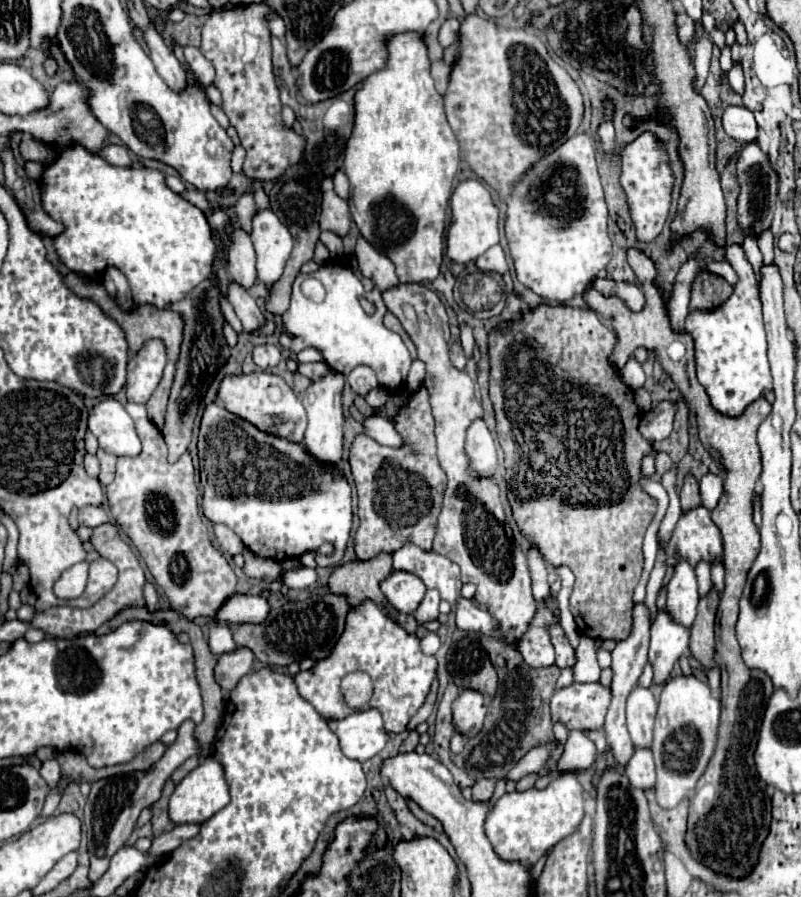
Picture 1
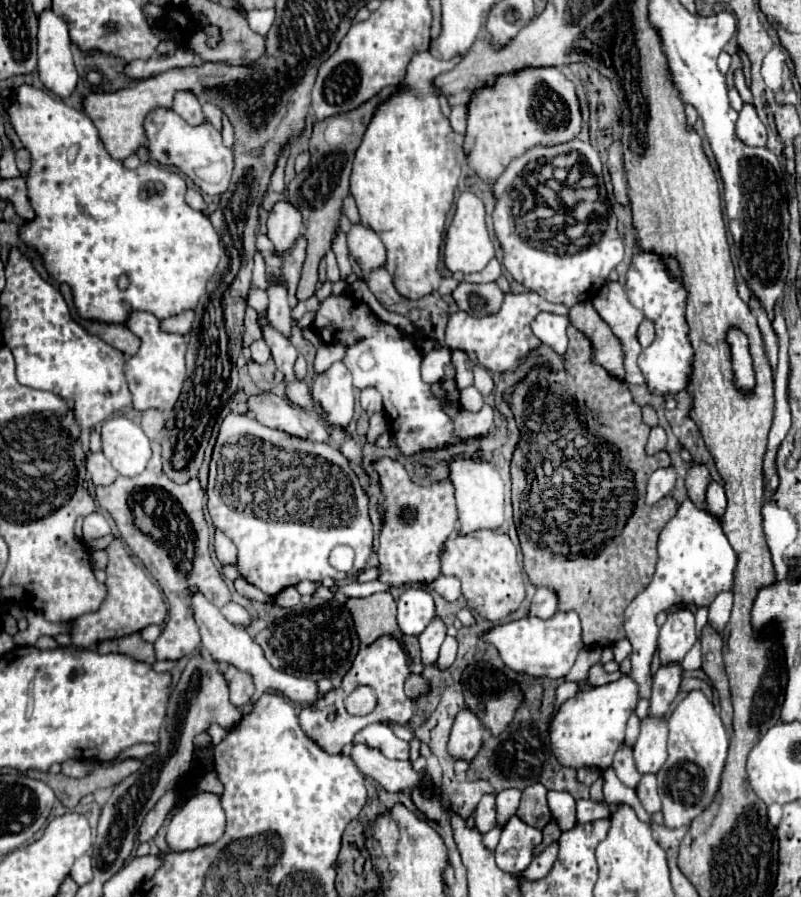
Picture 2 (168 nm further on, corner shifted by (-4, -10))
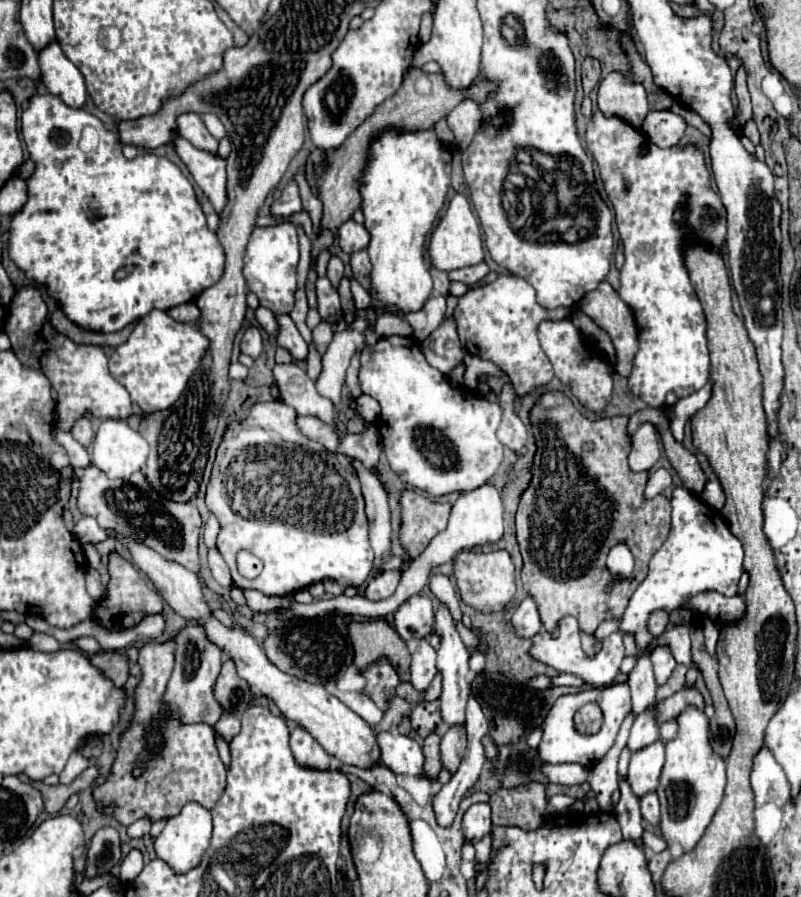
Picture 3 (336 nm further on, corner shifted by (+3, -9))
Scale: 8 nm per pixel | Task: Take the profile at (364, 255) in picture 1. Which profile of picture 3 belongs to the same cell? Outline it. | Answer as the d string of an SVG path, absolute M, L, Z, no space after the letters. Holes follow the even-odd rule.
M348 219L338 229L338 241L340 241L340 247L344 253L356 253L356 251L362 251L368 247L370 233L366 231L364 225L358 225L356 221Z

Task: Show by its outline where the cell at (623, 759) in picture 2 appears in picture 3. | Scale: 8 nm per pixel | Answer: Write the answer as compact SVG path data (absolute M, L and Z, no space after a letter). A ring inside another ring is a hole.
M618 777L618 787L620 787L620 801L614 807L616 819L622 827L622 835L626 839L634 839L636 843L640 843L642 837L642 817L640 817L640 805L638 805L638 797L634 797L634 791L630 789L630 783L626 781L626 777Z

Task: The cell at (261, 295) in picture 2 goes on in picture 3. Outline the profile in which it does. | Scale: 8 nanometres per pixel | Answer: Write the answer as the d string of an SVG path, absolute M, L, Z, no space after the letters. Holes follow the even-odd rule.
M258 307L256 309L256 321L272 335L276 331L276 319L274 319L274 313L266 307Z

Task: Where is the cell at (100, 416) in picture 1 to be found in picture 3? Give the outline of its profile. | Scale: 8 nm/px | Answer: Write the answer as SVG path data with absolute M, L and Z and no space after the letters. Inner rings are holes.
M106 419L100 423L92 443L92 465L102 469L110 479L126 479L138 471L148 459L148 441L122 419Z

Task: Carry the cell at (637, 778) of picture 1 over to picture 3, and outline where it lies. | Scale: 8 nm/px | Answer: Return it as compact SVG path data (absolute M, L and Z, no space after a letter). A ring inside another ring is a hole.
M646 793L646 797L640 799L640 809L644 821L658 825L660 823L660 805L658 805L658 795L656 793Z

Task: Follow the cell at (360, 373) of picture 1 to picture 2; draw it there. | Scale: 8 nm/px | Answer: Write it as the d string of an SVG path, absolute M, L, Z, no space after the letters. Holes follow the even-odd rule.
M365 388L361 390L361 408L367 412L367 414L375 414L375 412L381 412L383 410L383 404L381 404L381 394L373 388Z

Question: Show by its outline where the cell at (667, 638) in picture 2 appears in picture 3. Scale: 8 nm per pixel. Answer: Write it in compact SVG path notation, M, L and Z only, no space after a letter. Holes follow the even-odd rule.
M658 645L652 649L652 655L650 655L650 661L654 665L654 673L656 673L656 683L662 685L666 683L666 679L672 675L674 667L676 667L676 661L672 657L672 651L668 645Z

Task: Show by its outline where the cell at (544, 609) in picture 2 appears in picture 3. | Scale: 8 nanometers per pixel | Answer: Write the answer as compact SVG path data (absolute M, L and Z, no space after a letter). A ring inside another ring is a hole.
M526 597L520 603L520 607L516 609L516 613L512 617L512 625L514 625L514 629L520 637L528 637L528 639L542 631L542 621L540 621L540 615L538 615L538 607L536 607L536 601L532 597Z

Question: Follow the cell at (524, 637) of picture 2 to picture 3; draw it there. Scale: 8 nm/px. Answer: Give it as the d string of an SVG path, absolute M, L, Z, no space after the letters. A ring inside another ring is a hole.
M562 617L562 621L558 621L558 631L554 631L554 633L540 631L538 635L532 637L532 647L530 647L528 655L534 661L544 663L548 667L554 667L560 673L574 673L590 685L604 687L604 685L610 685L614 681L614 677L618 675L618 667L624 659L624 645L622 645L622 635L616 631L602 641L602 651L594 659L590 659L590 657L584 655L584 651L580 647L578 621L574 617Z

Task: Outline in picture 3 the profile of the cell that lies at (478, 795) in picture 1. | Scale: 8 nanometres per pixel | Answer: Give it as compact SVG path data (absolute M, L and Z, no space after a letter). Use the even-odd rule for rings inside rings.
M474 803L464 815L462 829L464 829L466 839L470 839L472 843L478 843L486 833L490 833L490 829L492 829L490 805L488 803Z

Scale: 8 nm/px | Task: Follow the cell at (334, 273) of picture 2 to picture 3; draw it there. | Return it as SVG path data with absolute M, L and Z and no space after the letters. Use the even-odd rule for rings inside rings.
M332 255L332 259L328 261L328 271L326 271L326 275L328 275L328 279L332 281L334 287L336 287L338 281L342 279L342 275L344 275L344 265L342 265L342 261L340 261L336 255Z

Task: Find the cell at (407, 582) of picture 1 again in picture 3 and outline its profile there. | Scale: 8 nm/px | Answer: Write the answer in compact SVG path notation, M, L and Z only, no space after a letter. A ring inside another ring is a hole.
M414 595L394 613L394 629L404 641L422 639L434 627L432 601L426 595Z

